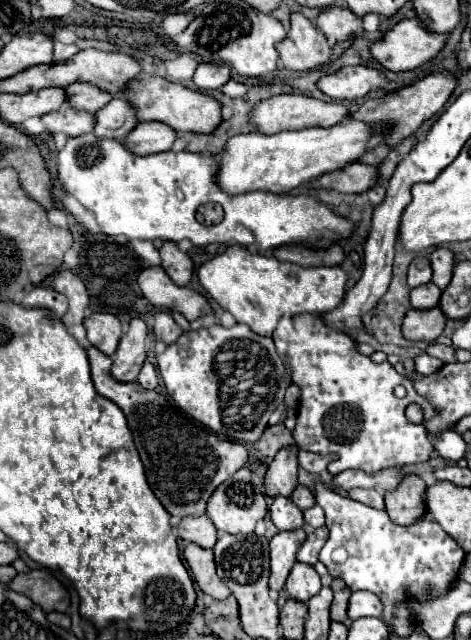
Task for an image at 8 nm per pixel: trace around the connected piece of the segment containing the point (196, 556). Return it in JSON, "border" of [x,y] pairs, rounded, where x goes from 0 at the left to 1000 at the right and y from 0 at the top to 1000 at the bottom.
{"border":[[[397,850],[389,859],[389,872],[401,884],[401,894],[414,906],[414,913],[444,931],[473,938],[490,928],[490,922],[465,906],[456,894],[456,878],[452,878],[452,859],[435,859],[414,850]]]}

